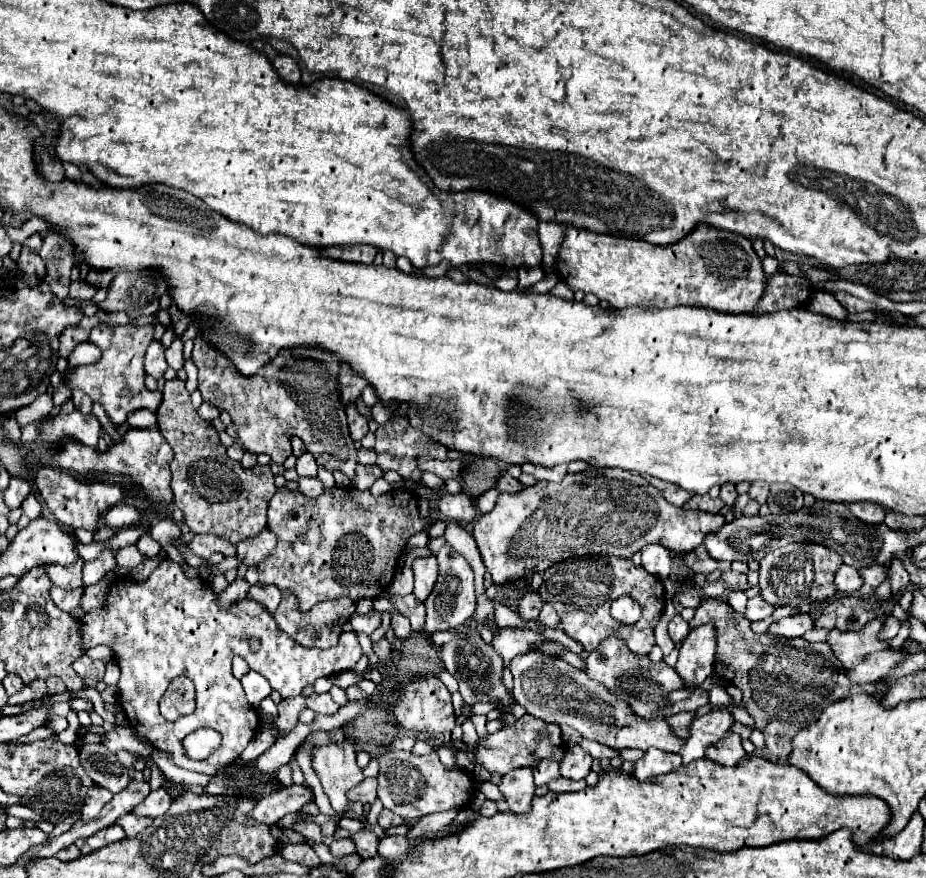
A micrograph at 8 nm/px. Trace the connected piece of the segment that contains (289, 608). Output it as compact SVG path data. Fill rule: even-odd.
M283 592L283 600L279 608L275 610L275 620L279 628L289 634L293 640L297 640L303 646L315 646L315 648L333 648L337 646L339 634L343 632L343 626L349 622L349 618L355 614L355 602L347 598L337 598L337 600L325 600L315 604L309 612L299 610L297 596L293 592Z

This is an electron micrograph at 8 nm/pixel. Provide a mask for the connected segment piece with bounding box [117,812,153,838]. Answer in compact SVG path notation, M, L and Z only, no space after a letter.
M125 814L123 818L119 818L119 826L125 830L125 834L127 834L127 838L135 838L139 832L143 832L147 826L151 826L151 818L139 818L139 816L135 816L135 814Z

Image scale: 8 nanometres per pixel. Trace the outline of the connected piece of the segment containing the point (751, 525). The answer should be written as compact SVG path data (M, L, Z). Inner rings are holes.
M817 500L811 508L799 508L797 512L791 514L767 514L767 516L757 514L751 518L739 516L733 522L725 524L723 530L719 530L719 534L707 538L705 546L715 560L749 562L749 560L761 560L765 554L789 542L821 544L837 552L843 564L853 566L857 570L871 564L885 564L895 552L905 550L909 546L909 540L903 532L891 530L887 524L879 524L879 526L863 524L851 514L847 504L825 502L825 500Z

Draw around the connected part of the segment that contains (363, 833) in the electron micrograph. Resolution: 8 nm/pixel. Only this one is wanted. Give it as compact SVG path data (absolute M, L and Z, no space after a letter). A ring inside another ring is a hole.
M359 830L359 832L351 834L351 840L353 840L353 844L355 844L355 848L357 848L357 854L359 854L361 858L371 858L371 856L377 854L379 838L377 838L373 832L369 832L369 830Z

